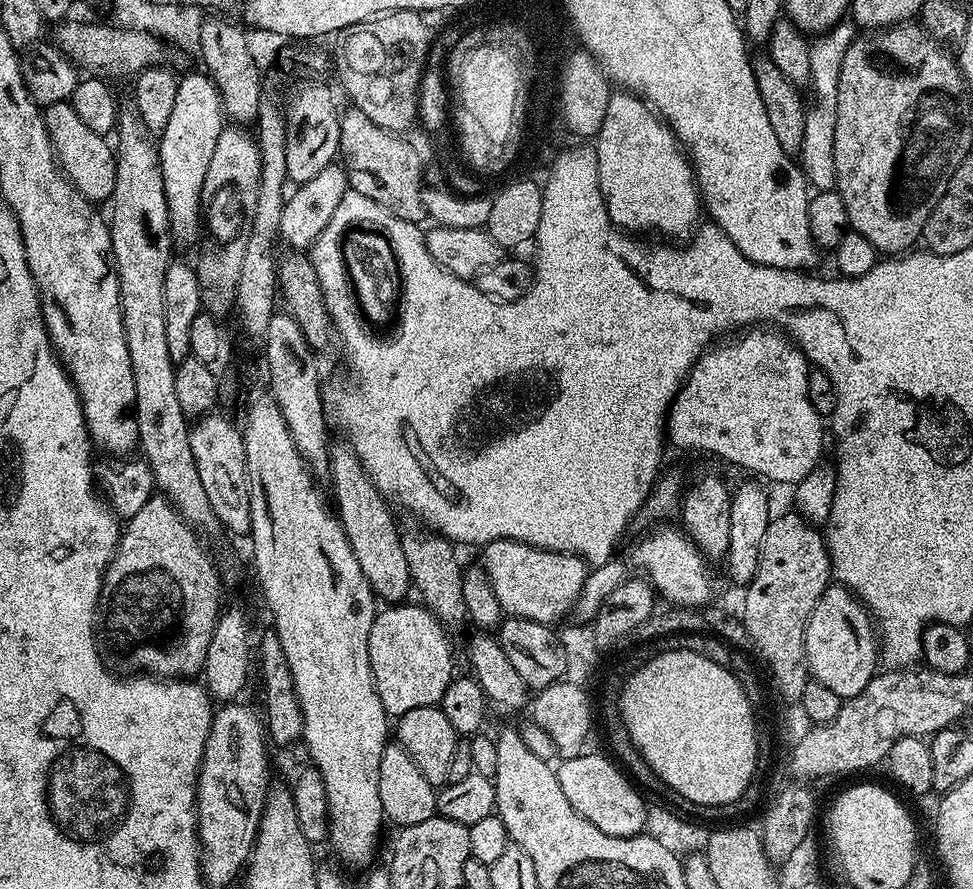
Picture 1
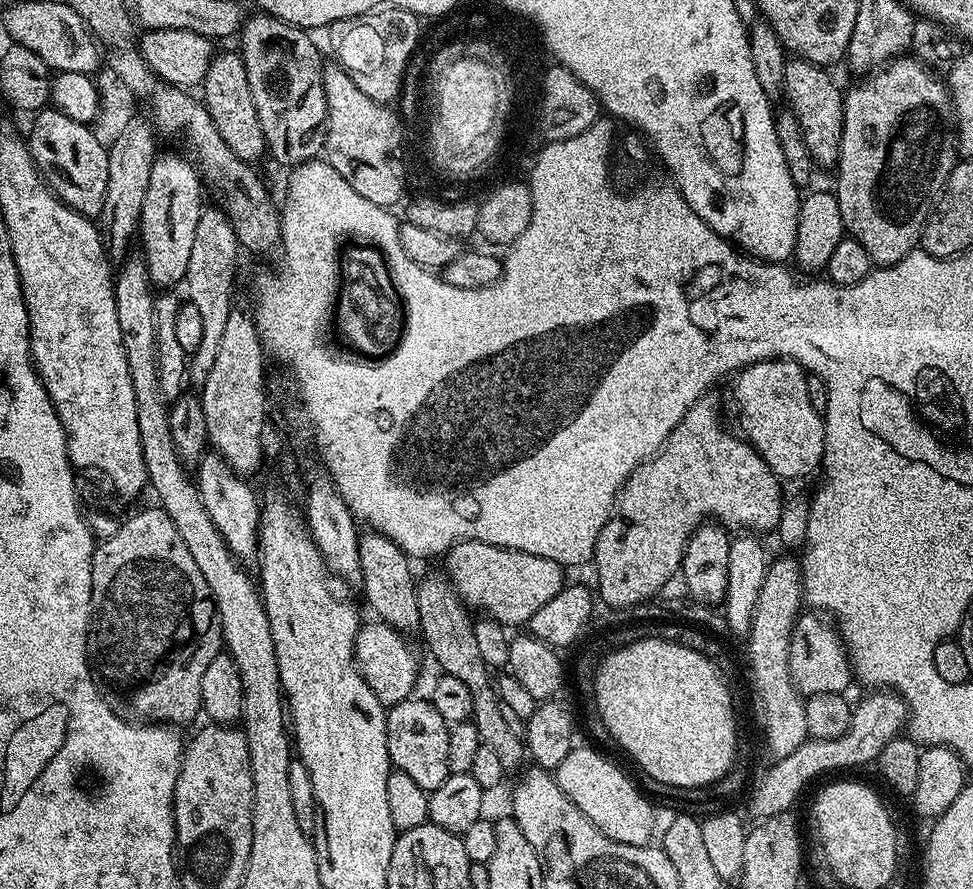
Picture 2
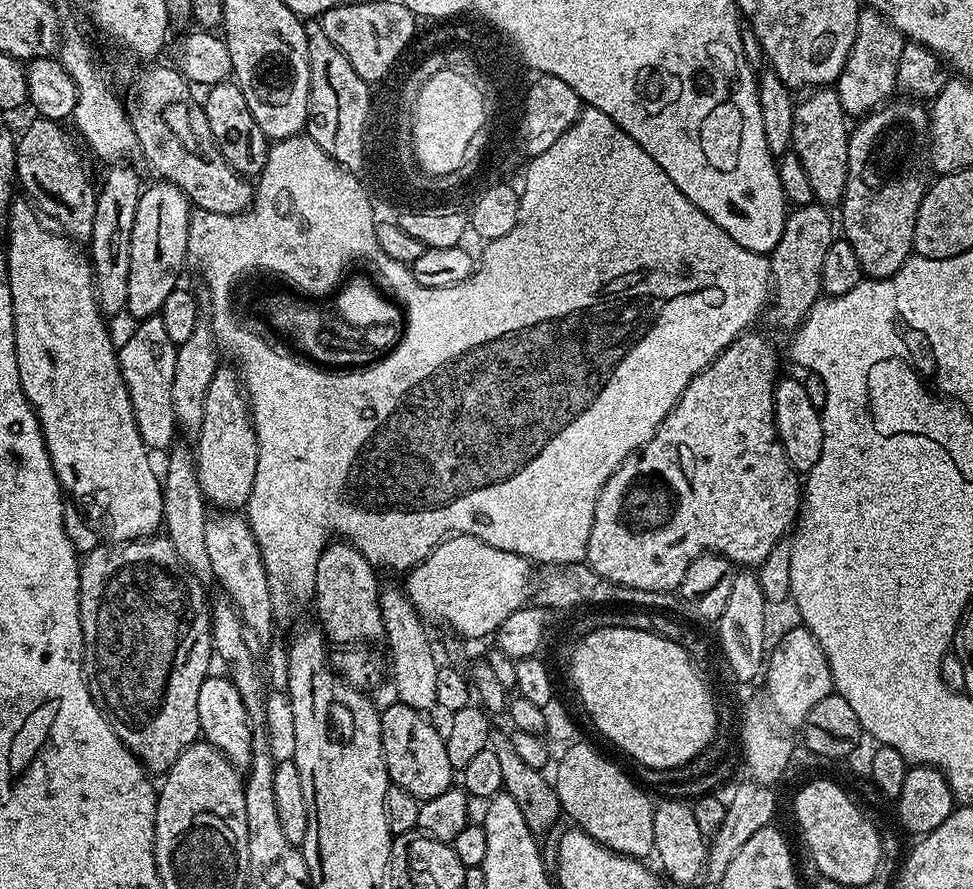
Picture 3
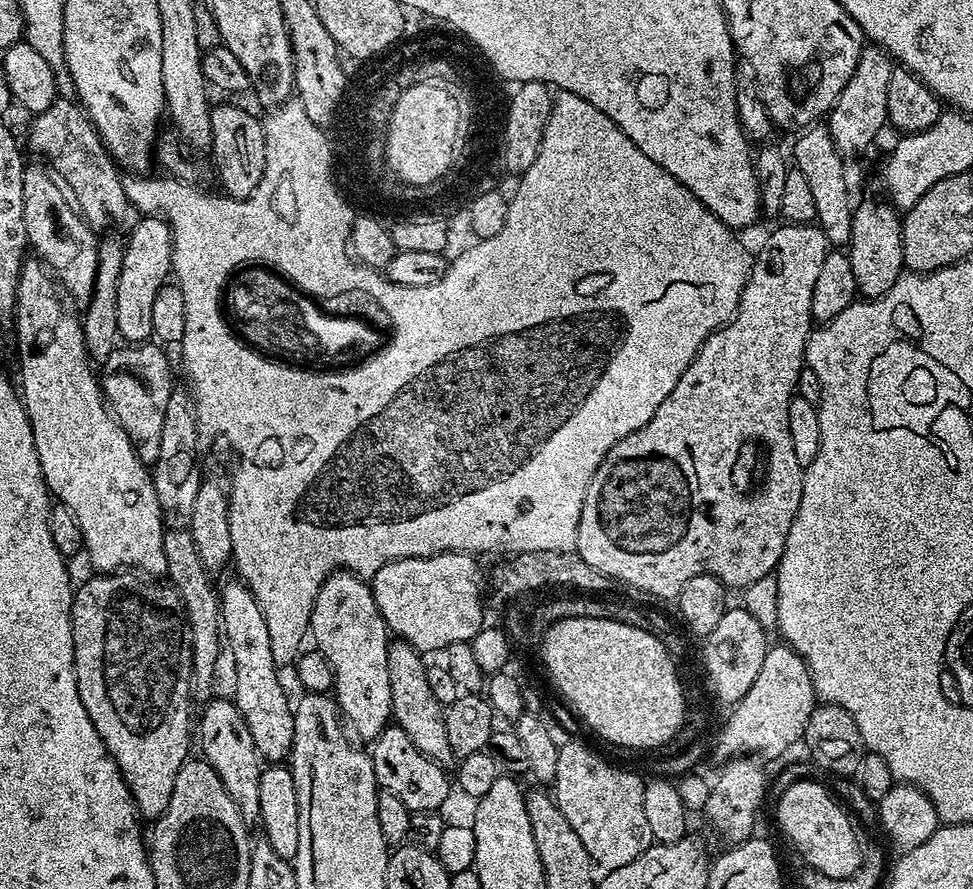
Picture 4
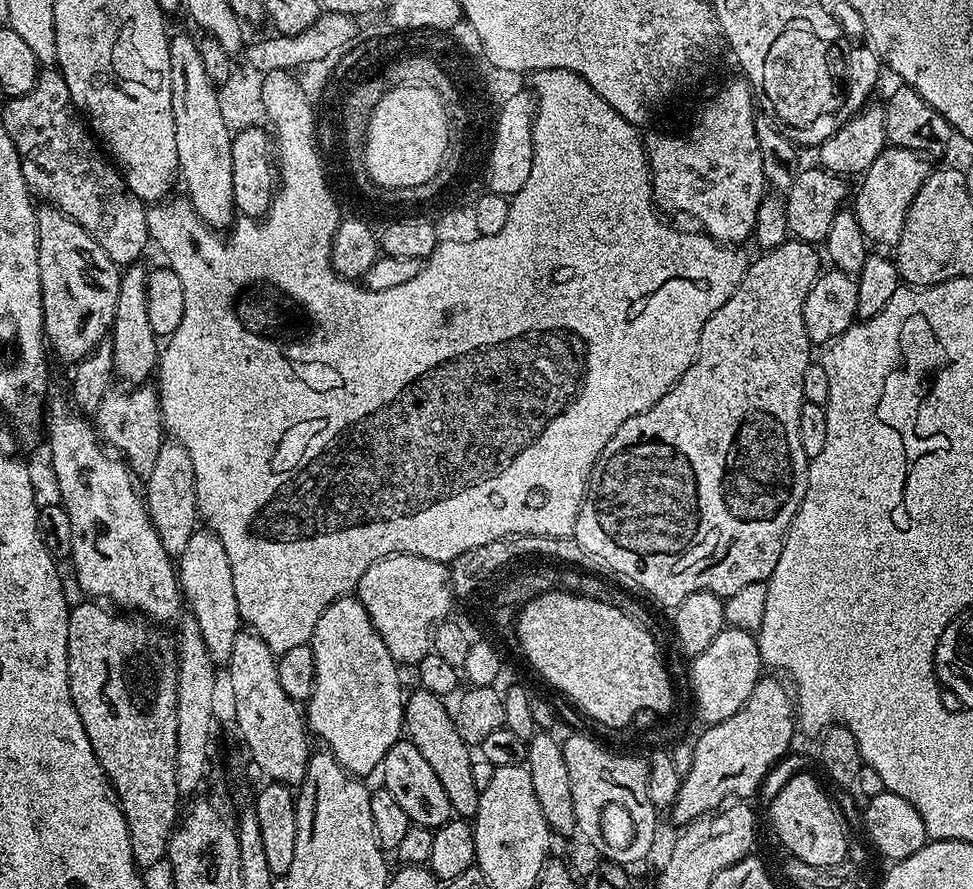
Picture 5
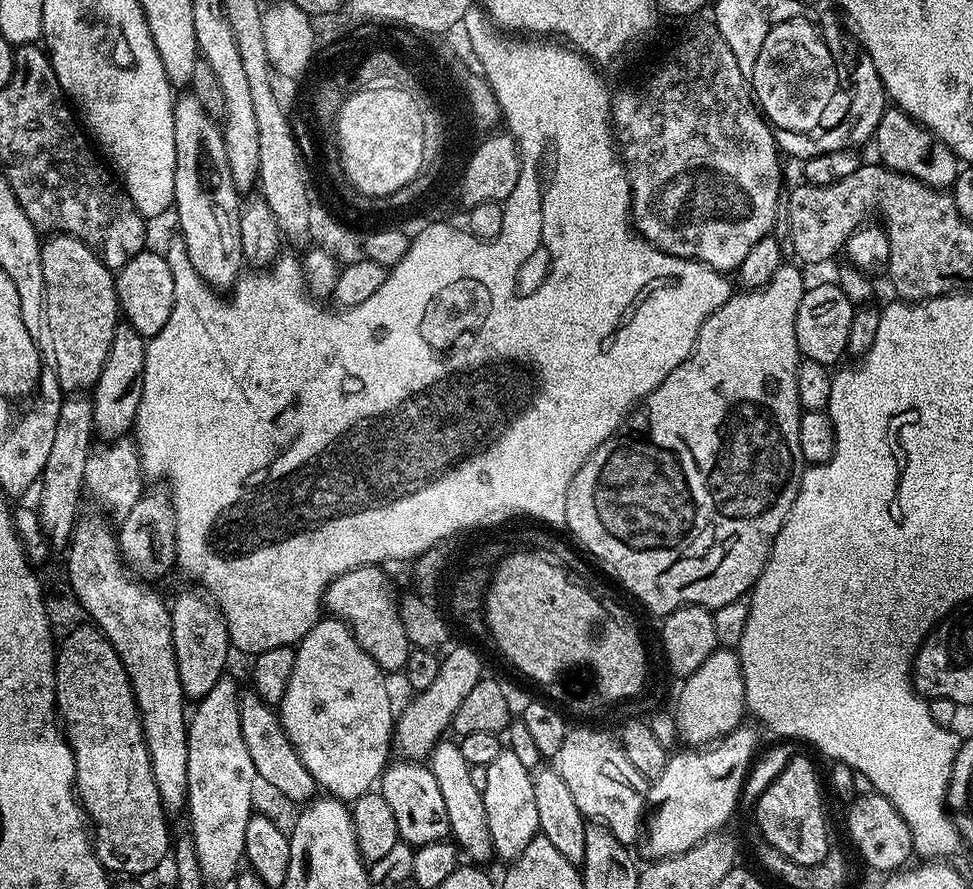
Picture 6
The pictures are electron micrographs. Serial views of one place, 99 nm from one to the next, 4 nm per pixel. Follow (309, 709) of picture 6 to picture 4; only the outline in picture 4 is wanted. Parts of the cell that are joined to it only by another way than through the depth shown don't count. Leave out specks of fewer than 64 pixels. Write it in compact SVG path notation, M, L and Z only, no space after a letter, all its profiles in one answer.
M337 570L329 576L328 581L318 590L310 621L311 639L316 639L315 647L327 658L332 667L334 681L334 699L340 707L343 719L350 725L351 731L361 741L375 741L383 728L389 727L392 720L392 699L390 698L390 670L388 669L388 645L390 633L388 624L372 597L371 583L365 577L347 570Z

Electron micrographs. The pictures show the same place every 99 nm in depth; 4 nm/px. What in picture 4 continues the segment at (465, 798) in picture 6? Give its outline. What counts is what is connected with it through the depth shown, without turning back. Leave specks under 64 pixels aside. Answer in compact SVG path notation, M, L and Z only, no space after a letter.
M396 638L389 643L388 669L390 670L392 720L402 730L406 730L406 734L410 734L410 740L435 764L448 770L453 767L454 757L450 738L446 738L444 708L438 702L438 698L434 698L434 693L430 690L429 665L424 664L424 660L425 657L404 640Z

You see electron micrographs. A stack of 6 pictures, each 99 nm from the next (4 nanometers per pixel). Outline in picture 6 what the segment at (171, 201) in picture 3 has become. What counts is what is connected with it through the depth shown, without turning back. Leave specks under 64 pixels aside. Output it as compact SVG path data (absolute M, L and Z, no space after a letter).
M127 322L117 323L114 342L110 342L110 354L106 354L106 366L95 388L91 389L92 423L95 435L101 441L111 442L124 438L133 431L138 402L142 402L142 374L146 370L146 340Z

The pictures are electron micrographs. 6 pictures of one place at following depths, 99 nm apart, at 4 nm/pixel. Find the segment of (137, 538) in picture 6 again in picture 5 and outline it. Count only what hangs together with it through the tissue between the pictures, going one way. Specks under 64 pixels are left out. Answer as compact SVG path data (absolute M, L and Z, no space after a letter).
M168 438L161 444L154 470L150 470L145 484L148 485L142 488L142 499L148 516L156 525L158 538L168 556L179 558L182 550L186 550L186 542L190 542L193 532L197 531L198 513L193 466L190 456L177 440Z

